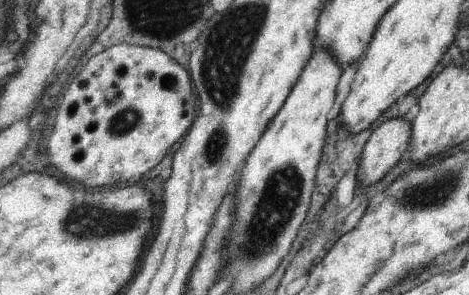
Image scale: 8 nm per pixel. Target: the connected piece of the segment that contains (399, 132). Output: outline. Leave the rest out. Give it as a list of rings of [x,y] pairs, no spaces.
[[[404,116],[393,117],[383,122],[379,127],[373,130],[367,143],[363,145],[363,151],[359,157],[359,171],[365,175],[358,175],[359,185],[361,187],[371,187],[383,179],[391,169],[402,159],[403,153],[409,148],[409,139],[411,139],[411,121]]]

